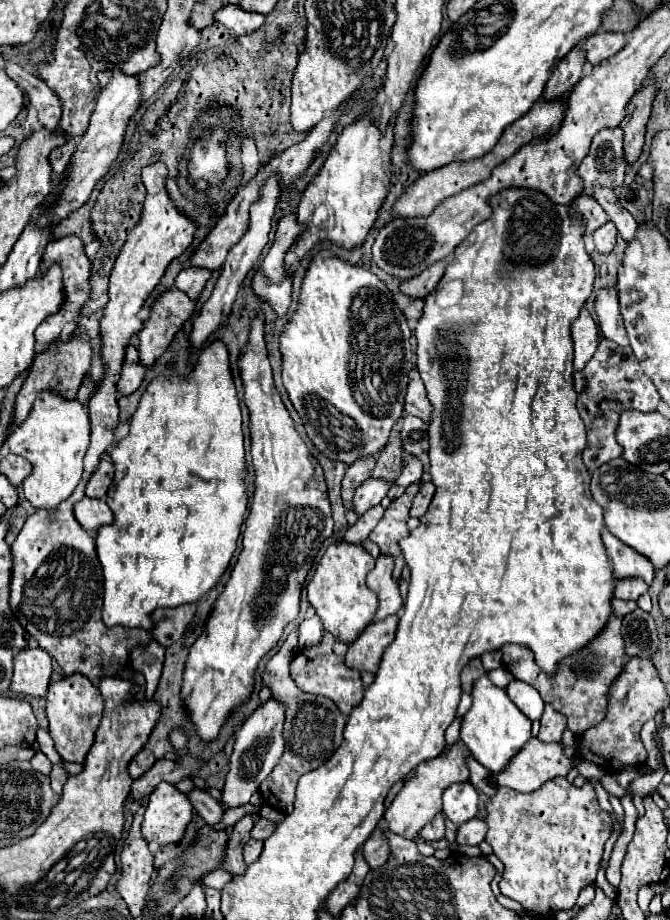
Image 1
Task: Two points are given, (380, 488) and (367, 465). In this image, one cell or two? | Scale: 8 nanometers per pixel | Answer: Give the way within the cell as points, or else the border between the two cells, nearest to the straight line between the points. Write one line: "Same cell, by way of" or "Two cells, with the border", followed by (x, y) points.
Two cells, with the border (353, 510), (353, 499), (356, 488), (359, 488), (364, 482), (366, 482), (366, 480), (369, 480), (372, 477)

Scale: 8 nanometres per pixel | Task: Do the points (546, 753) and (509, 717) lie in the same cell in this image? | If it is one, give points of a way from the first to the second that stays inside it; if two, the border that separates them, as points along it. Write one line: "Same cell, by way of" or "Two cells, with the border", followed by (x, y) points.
Two cells, with the border (491, 775), (499, 775), (500, 772), (505, 771), (508, 764), (511, 764), (511, 761), (527, 747), (533, 738)

